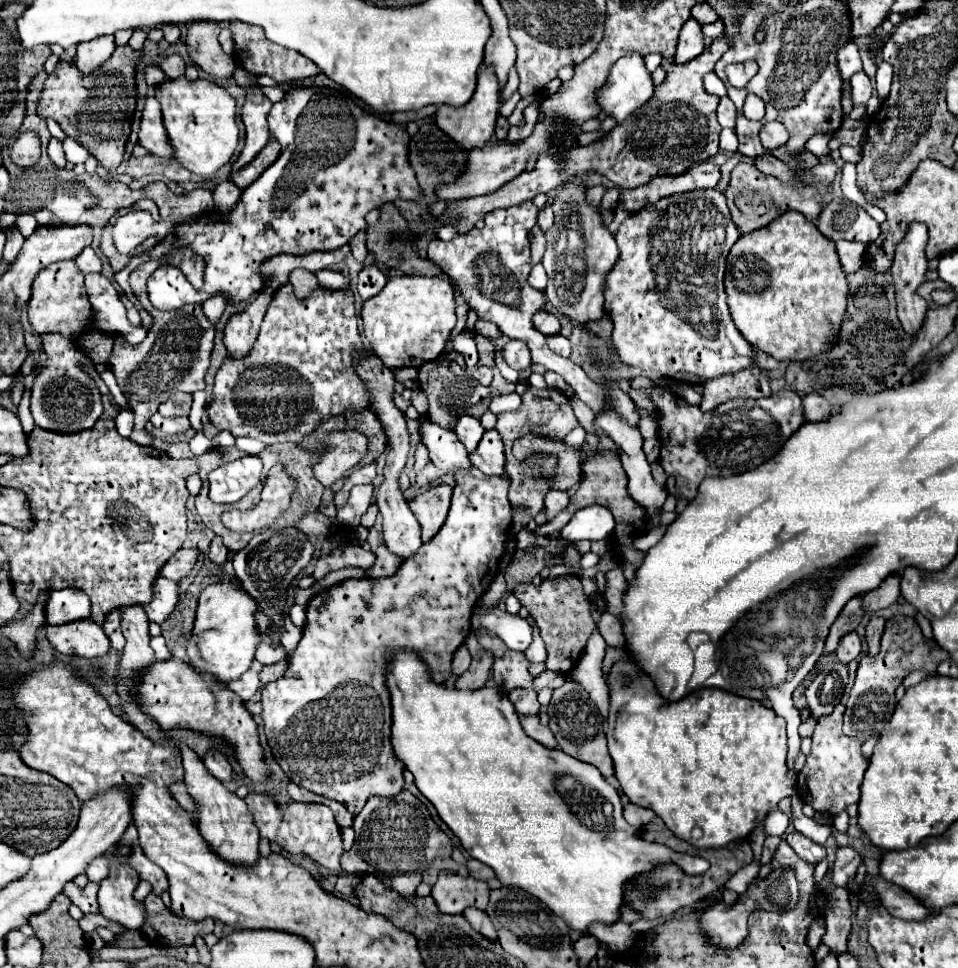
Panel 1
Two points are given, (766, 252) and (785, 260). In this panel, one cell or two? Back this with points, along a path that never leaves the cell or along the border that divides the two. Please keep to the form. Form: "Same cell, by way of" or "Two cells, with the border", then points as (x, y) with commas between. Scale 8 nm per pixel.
Same cell, by way of (775, 258)

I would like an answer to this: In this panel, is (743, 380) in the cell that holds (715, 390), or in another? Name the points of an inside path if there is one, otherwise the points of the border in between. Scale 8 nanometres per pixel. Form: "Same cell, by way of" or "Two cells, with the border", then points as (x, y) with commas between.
Same cell, by way of (721, 388), (729, 386)

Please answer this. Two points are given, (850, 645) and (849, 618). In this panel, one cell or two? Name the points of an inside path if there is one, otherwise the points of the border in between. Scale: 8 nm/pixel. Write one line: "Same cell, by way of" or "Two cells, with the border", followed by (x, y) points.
Two cells, with the border (834, 653), (836, 652), (836, 649), (839, 647), (840, 641), (844, 638), (844, 635), (849, 635), (853, 632), (856, 632)

